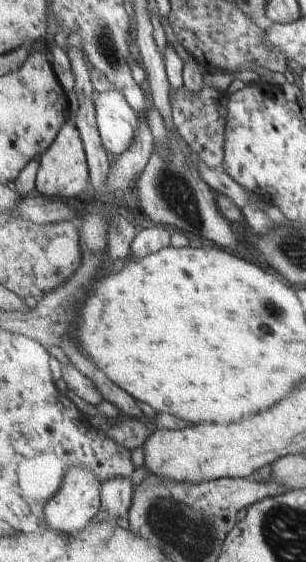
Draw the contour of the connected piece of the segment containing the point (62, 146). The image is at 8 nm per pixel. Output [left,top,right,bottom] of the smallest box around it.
[36,117,90,199]

